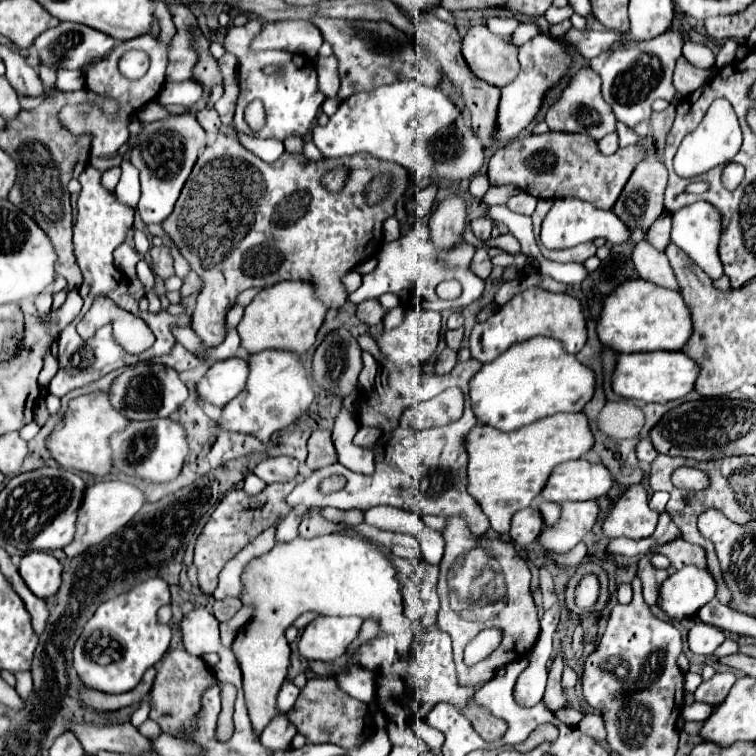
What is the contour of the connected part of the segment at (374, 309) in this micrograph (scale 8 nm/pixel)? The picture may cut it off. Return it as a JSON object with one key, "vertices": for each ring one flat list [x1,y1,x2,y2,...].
{"vertices":[[367,299,355,309,355,317,365,325,381,323,383,315,385,315,385,309,381,307,381,303,377,299]]}

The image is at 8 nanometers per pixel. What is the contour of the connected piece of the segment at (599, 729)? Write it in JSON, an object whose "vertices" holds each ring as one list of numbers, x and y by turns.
{"vertices":[[599,713,583,715,583,719,579,721,577,729,583,731,585,735,593,737,595,741,603,741,605,739,605,725,603,725,603,717]]}

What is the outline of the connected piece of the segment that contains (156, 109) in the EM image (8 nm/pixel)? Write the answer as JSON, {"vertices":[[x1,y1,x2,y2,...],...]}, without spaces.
{"vertices":[[151,101,151,103,147,103,145,107,141,107,139,111,137,111,137,117,143,121,143,123,151,123,151,121,157,121,157,119,165,119,169,113,161,107,161,105,157,105,155,101]]}

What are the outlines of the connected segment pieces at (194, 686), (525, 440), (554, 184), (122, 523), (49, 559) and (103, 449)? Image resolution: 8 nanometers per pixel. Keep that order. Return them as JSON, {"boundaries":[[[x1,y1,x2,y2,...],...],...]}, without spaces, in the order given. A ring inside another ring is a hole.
{"boundaries":[[[179,645,159,665,159,671,157,671,157,677,155,677,155,683,151,689,149,717,161,727,163,733,169,733,169,735,179,733,179,729,185,729,193,721,193,717,197,715,201,695,211,683,215,683,211,669,199,657,189,655,183,649,183,645]],[[583,412,557,413,511,433,475,425,467,433,465,447,469,455,467,493,479,503,497,533,497,525,509,525,515,511,533,503,555,465,579,459,593,447,593,435]],[[547,131,541,135,513,139,505,147,497,149,489,159,487,175,491,185,515,185,535,199,551,201,557,197,575,197,599,209,611,209,633,169,639,165,639,161,645,159,645,155,647,153,643,147,631,145,607,157,599,151,597,141,587,135]],[[101,481,85,489,83,503,79,507,79,517,77,517,77,529,75,529,75,539,63,549,65,555,71,559,83,551,87,551,91,545,101,543,103,539,124,528,133,515,141,509,145,503,143,493,125,481]],[[31,551,19,563,19,575,25,585,41,599,55,595,61,585,61,563,51,553]],[[89,393,69,401,63,425,49,433,49,437,45,439,45,447,61,467,105,477,111,471,109,435,121,431,127,423,129,419,125,419,119,411,111,407,107,393]]]}

